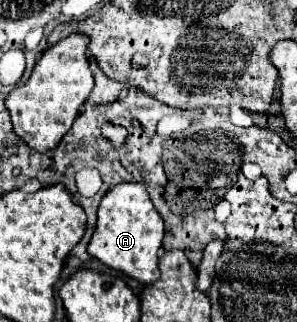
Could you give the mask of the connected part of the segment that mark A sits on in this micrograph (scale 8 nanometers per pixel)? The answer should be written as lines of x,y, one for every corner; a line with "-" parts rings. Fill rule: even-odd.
117,184
99,204
97,228
87,252
109,268
125,272
143,284
151,284
159,278
159,248
163,246
163,236
165,222
153,208
145,184

